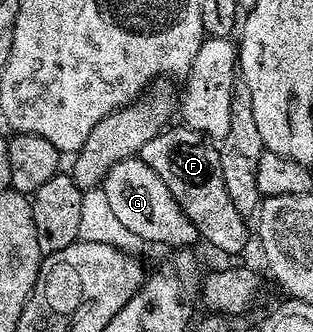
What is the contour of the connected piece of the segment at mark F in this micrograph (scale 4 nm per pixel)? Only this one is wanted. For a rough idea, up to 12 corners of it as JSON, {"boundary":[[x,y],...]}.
{"boundary":[[183,124],[139,157],[197,235],[224,254],[248,246],[220,151]]}

